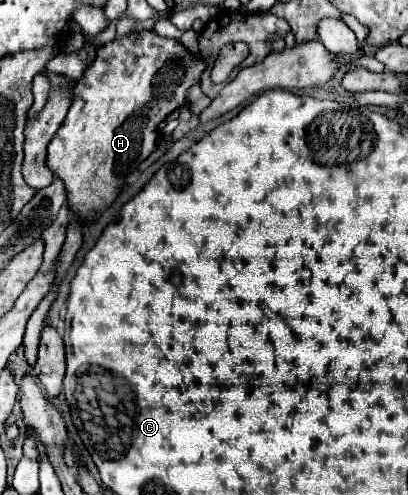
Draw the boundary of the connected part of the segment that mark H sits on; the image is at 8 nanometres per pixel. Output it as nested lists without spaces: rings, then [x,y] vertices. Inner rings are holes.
[[[147,29],[117,37],[97,49],[95,59],[87,65],[83,77],[75,83],[69,113],[49,143],[47,155],[49,169],[55,171],[65,183],[69,207],[81,213],[85,223],[91,223],[115,201],[117,193],[125,185],[125,179],[143,159],[151,155],[151,151],[157,147],[163,123],[169,115],[175,119],[179,117],[179,109],[185,105],[189,89],[199,83],[203,71],[205,59],[187,51],[181,41],[159,37],[155,31]]]

